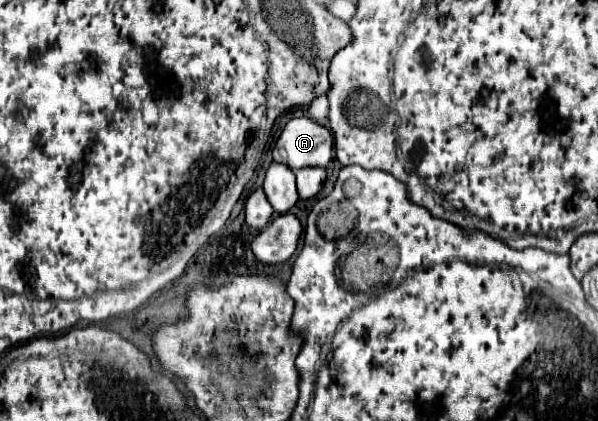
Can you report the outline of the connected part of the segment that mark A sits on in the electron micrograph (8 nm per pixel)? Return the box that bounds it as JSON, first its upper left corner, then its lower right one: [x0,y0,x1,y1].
[273,117,333,171]

